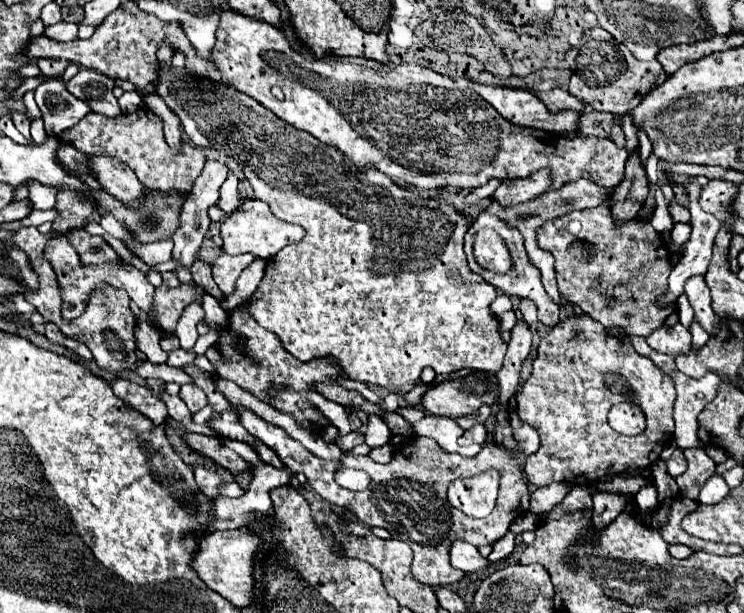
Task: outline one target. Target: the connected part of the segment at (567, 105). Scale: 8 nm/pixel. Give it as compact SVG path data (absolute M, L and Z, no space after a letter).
M553 88L549 90L549 94L543 94L543 92L537 92L537 96L545 102L545 106L551 110L551 112L561 112L561 110L583 110L585 106L573 98L567 90L563 88Z

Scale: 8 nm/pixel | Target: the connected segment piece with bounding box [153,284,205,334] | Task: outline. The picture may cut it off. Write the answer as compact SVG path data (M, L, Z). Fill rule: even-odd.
M181 284L179 288L169 288L169 286L159 286L155 288L155 326L161 332L173 334L175 324L181 316L181 312L191 304L191 302L203 302L203 288L197 284Z

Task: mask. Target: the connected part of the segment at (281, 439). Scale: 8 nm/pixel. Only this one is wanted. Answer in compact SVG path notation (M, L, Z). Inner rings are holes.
M237 406L237 416L241 424L263 444L267 444L281 462L291 472L305 474L311 488L327 502L341 506L343 510L357 516L359 522L367 526L381 526L391 532L395 540L403 540L411 546L415 558L413 558L413 576L421 584L427 586L447 586L453 582L459 582L465 574L455 570L449 564L449 546L453 540L467 540L473 546L485 546L495 544L501 540L509 524L529 512L529 488L523 478L521 466L503 446L499 444L487 444L481 448L481 452L473 458L461 456L461 454L449 454L445 452L433 438L417 438L401 446L401 450L393 456L389 464L373 462L369 456L355 456L355 454L343 454L339 462L323 460L315 454L311 454L301 442L293 440L287 432L283 432L279 426L273 426L259 416L255 416L251 410ZM339 468L359 468L365 470L371 476L371 484L365 492L351 492L341 488L335 482L335 474ZM489 468L499 470L501 482L499 482L499 496L493 512L485 520L475 520L471 516L465 516L461 510L453 508L447 500L447 486L457 478L469 478L479 472L485 472Z

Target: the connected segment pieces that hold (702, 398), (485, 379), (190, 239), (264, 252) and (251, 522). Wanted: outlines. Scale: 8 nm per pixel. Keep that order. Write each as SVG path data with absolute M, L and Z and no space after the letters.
M631 336L631 344L633 344L633 348L635 348L639 354L651 358L651 360L653 360L663 372L667 372L667 374L673 378L673 382L675 382L675 388L677 388L677 400L675 400L675 432L673 432L675 444L677 444L679 448L705 448L703 442L699 442L699 438L697 438L697 422L695 422L695 418L697 418L699 412L711 402L711 398L715 398L717 386L719 386L721 382L725 382L725 380L719 378L717 374L711 374L711 372L705 374L705 376L699 378L699 380L697 380L697 378L687 378L687 374L681 374L681 372L677 370L677 366L675 366L675 362L673 362L671 356L665 356L665 354L653 350L653 348L645 342L643 336Z
M471 372L465 378L443 382L423 396L423 406L431 414L461 418L477 414L483 404L493 406L499 400L495 374Z
M209 158L209 160L205 162L205 166L203 166L203 170L201 170L201 174L199 174L199 178L197 178L193 190L189 192L189 198L187 198L185 204L183 204L181 226L179 226L179 230L173 234L173 242L175 242L173 258L179 260L179 262L181 262L183 266L187 266L187 268L193 264L195 256L199 254L201 242L203 242L205 232L207 232L209 222L211 222L209 216L207 216L207 210L209 210L209 206L217 204L217 200L219 200L219 188L221 188L221 184L225 182L227 174L229 174L229 168L227 168L225 162L215 160L215 158Z
M247 200L247 202L243 202L239 206L237 212L227 216L227 220L223 222L223 228L221 228L221 236L223 236L223 250L225 252L229 252L229 254L251 252L255 256L261 256L261 258L269 260L283 246L303 238L303 228L295 226L295 224L287 224L287 222L275 218L265 202L261 202L261 200Z
M221 438L233 452L237 452L245 462L251 462L251 474L253 480L247 488L247 492L241 498L227 498L227 496L217 496L215 502L215 520L213 520L213 530L237 530L237 528L253 528L257 526L259 530L269 530L271 524L275 524L275 510L269 498L269 490L277 488L277 486L288 485L290 483L292 473L288 469L277 470L271 464L265 464L259 460L257 452L253 452L247 444L243 442L235 442L229 438Z

